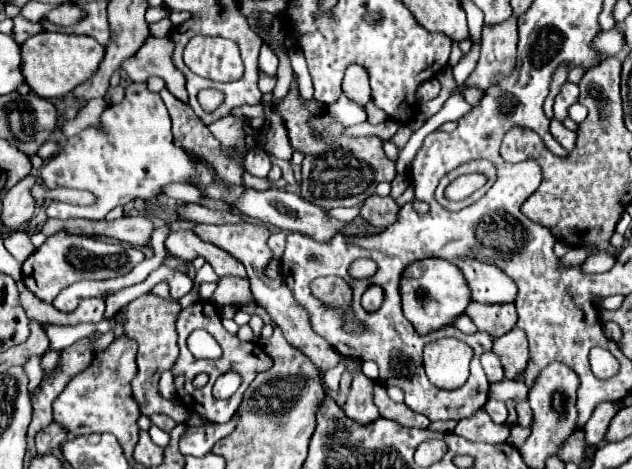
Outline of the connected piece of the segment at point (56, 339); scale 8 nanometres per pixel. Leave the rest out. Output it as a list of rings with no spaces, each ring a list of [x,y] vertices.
[[[103,319],[97,325],[89,325],[89,323],[75,325],[75,327],[71,327],[71,325],[49,325],[45,329],[45,333],[47,333],[49,341],[51,341],[51,349],[67,349],[69,345],[73,345],[75,341],[87,337],[93,331],[105,333],[109,329],[113,329],[113,323],[109,323],[107,319]]]

